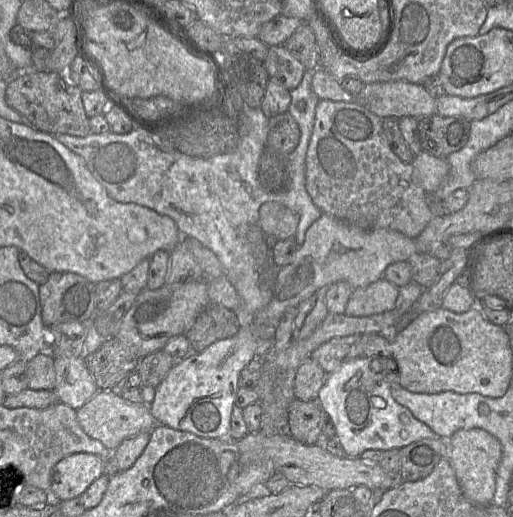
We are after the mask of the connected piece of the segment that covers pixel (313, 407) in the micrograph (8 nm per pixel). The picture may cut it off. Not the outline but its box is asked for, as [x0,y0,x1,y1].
[287,398,322,444]

